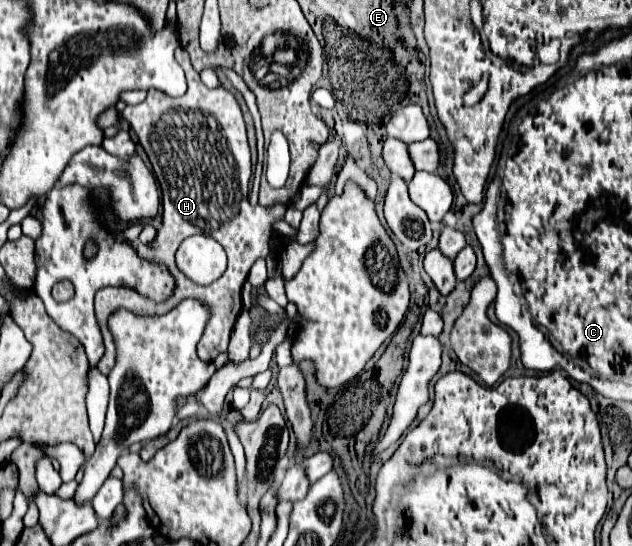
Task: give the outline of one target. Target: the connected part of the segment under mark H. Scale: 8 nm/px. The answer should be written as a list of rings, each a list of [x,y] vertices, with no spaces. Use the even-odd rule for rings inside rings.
[[[178,47],[174,55],[186,73],[188,91],[182,97],[168,97],[162,91],[148,89],[146,91],[148,95],[140,105],[126,107],[120,113],[120,119],[126,119],[136,131],[140,145],[150,157],[154,175],[162,189],[162,207],[164,207],[162,229],[158,231],[156,239],[150,245],[146,245],[146,249],[136,249],[136,253],[142,259],[162,263],[170,271],[170,275],[174,277],[174,293],[170,299],[162,303],[150,301],[138,295],[138,291],[134,289],[100,289],[96,293],[94,307],[98,315],[98,327],[106,347],[96,369],[104,375],[110,373],[116,361],[116,349],[114,349],[112,335],[106,327],[106,319],[114,309],[120,309],[120,307],[126,307],[130,311],[134,309],[136,313],[142,313],[144,309],[152,313],[166,313],[166,309],[170,307],[168,305],[170,301],[178,303],[186,297],[200,299],[210,309],[210,321],[198,343],[198,355],[202,361],[214,361],[218,353],[226,351],[234,321],[242,311],[240,291],[248,277],[248,271],[256,259],[266,257],[270,253],[268,243],[272,237],[272,225],[276,219],[280,219],[285,214],[287,209],[280,203],[271,208],[252,206],[248,203],[248,181],[253,174],[253,163],[242,111],[230,91],[226,91],[224,87],[208,89],[200,81],[200,75],[194,71],[186,49]],[[196,233],[214,237],[218,243],[222,243],[228,255],[228,267],[224,275],[206,287],[186,285],[186,277],[180,275],[175,262],[178,245],[186,237]]]

